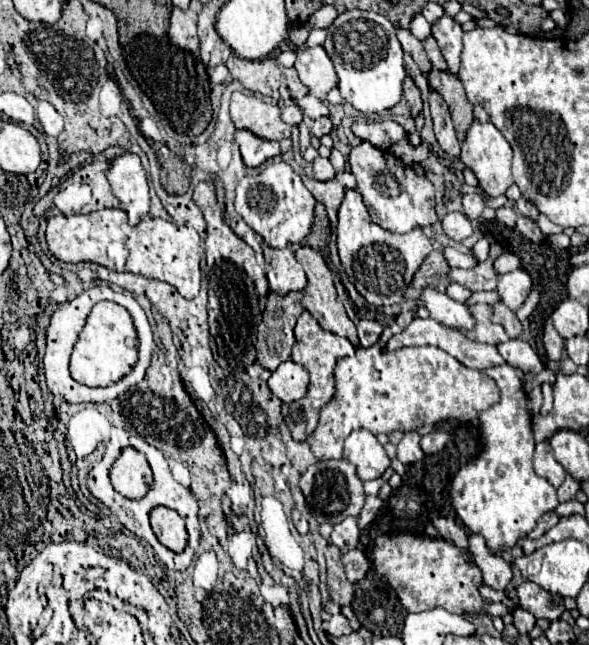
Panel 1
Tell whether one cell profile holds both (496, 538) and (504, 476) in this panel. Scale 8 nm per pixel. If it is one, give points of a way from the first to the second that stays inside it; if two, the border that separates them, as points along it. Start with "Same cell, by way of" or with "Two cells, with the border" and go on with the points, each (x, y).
Same cell, by way of (495, 532)

